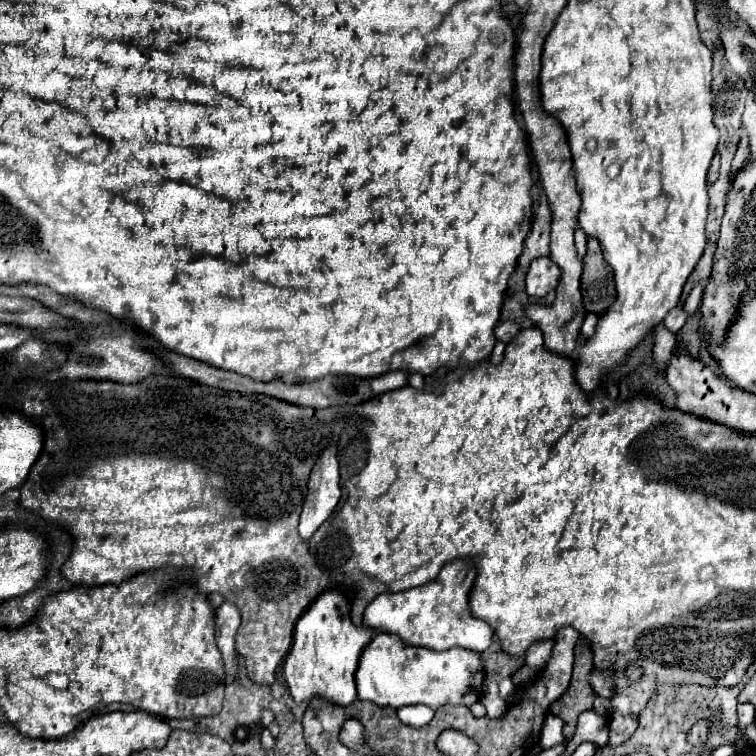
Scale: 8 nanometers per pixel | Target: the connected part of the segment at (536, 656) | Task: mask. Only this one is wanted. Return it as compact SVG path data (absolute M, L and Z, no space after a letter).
M552 640L532 644L530 650L526 652L526 666L530 666L530 668L542 668L548 662L548 658L550 658L552 648L554 648Z

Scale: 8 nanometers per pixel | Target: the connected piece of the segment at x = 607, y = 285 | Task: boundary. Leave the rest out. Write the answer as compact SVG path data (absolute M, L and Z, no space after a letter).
M588 238L588 248L584 256L580 290L584 298L584 310L602 316L608 306L616 300L614 272L602 258L602 248L596 238Z

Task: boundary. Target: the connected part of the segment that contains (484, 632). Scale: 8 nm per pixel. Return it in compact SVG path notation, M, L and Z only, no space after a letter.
M466 560L448 562L440 574L424 586L406 592L378 594L364 610L364 624L376 632L402 638L408 646L424 646L430 650L448 650L454 646L484 652L492 642L492 628L484 620L476 620L468 610L468 594L476 578L476 568Z

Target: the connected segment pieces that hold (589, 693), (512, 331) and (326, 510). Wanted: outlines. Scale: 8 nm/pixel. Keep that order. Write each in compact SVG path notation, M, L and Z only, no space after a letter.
M580 638L574 652L574 670L568 690L550 706L550 714L558 716L564 722L564 738L570 738L576 728L576 720L582 712L592 710L594 690L590 688L590 674L594 670L592 650L588 640Z
M500 322L500 324L496 326L496 330L494 330L496 338L502 340L502 342L506 342L506 344L508 344L518 332L520 332L520 326L518 326L516 322Z
M330 446L322 452L310 474L308 496L298 526L302 538L308 540L320 528L320 524L334 512L340 500L338 480L340 480L340 472L338 472L336 448Z

